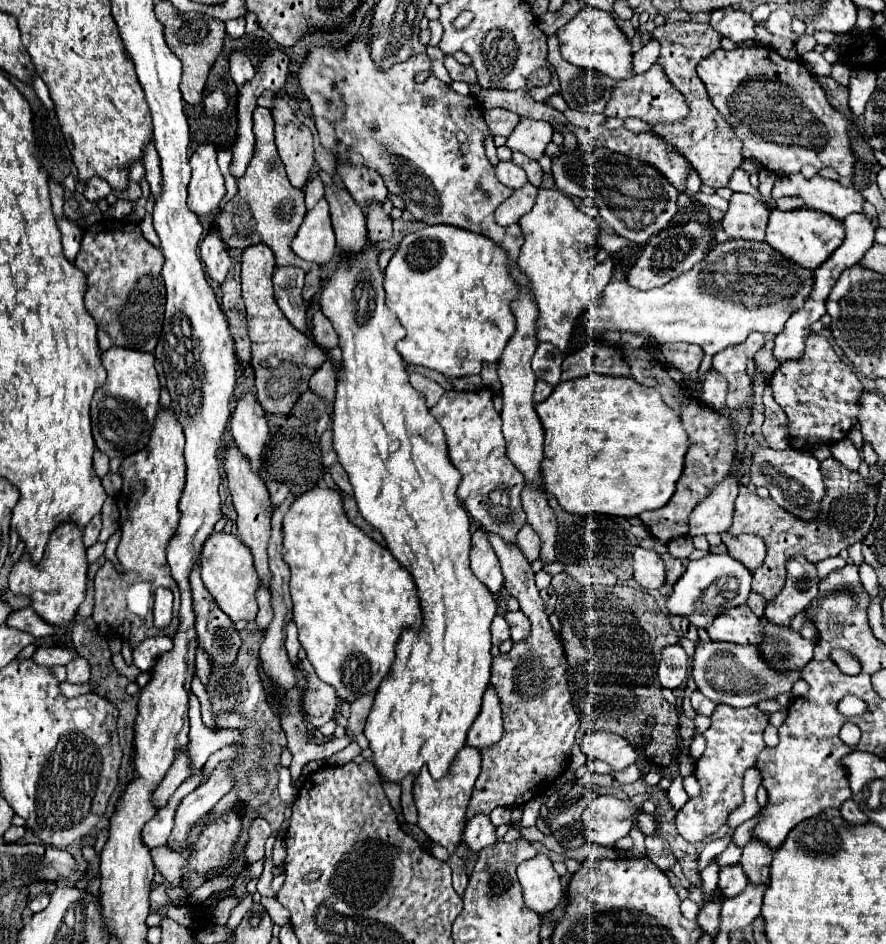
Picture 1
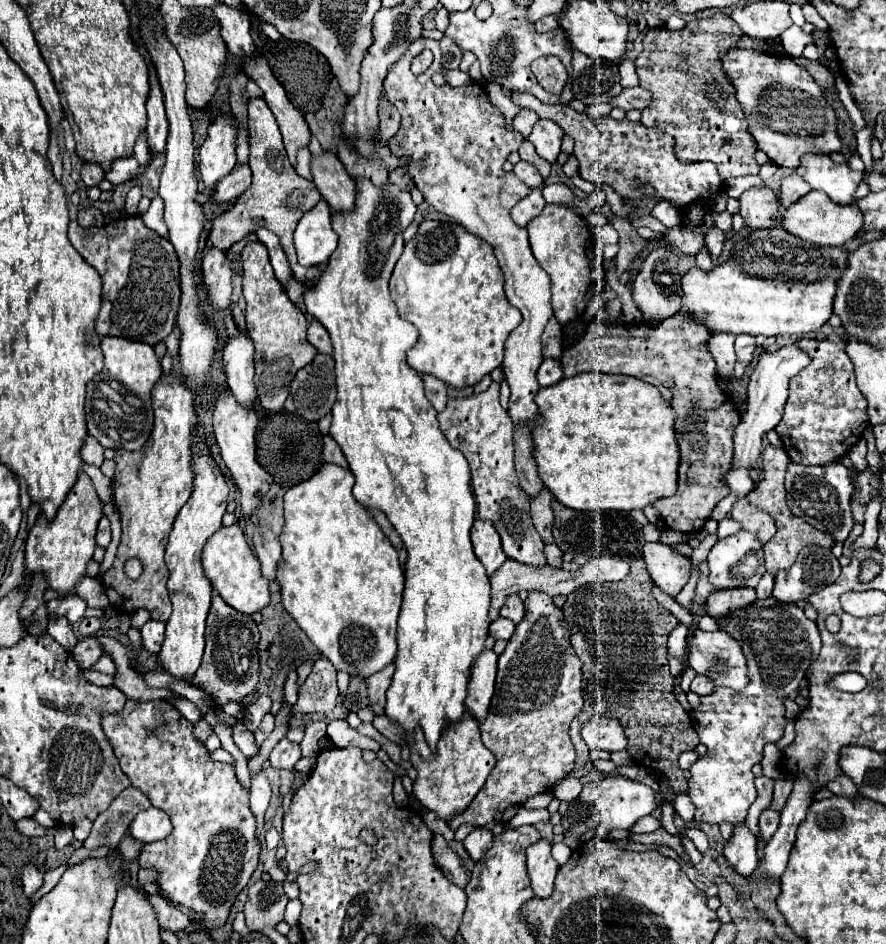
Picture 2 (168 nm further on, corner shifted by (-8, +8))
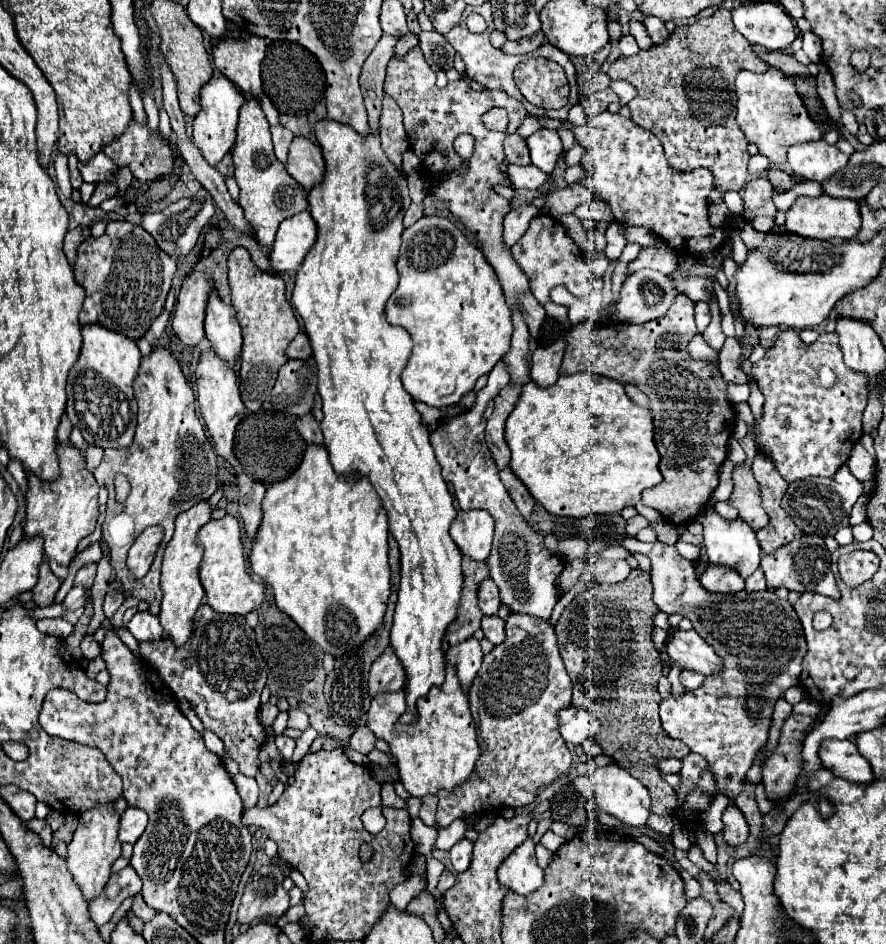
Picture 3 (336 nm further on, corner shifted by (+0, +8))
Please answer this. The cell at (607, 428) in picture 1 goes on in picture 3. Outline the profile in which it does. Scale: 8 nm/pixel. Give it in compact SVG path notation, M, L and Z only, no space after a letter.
M573 373L573 375L561 375L557 379L555 385L551 387L535 387L535 383L527 383L523 385L521 397L515 405L515 409L511 411L507 425L505 425L505 437L507 437L507 445L511 449L511 471L525 483L525 487L529 489L529 493L535 497L537 503L541 503L549 513L553 515L563 515L563 517L587 517L587 515L595 515L595 513L617 513L625 507L633 507L641 501L641 493L645 489L651 489L655 485L659 485L663 481L661 471L659 471L659 453L655 447L655 439L653 439L653 417L651 411L645 407L637 407L637 403L633 403L633 399L625 393L623 383L615 381L615 379L607 379L607 377L597 377L591 373Z

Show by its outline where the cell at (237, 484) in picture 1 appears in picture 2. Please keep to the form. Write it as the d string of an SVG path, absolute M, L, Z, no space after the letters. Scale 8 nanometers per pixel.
M229 389L221 391L221 395L213 405L213 433L221 449L221 457L239 487L243 517L251 515L257 509L263 493L267 493L267 489L273 485L273 477L255 459L255 429L257 429L255 411L251 407L241 405Z

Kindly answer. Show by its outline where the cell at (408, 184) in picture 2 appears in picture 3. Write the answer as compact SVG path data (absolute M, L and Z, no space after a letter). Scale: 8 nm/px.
M385 95L385 101L383 101L379 137L381 137L381 147L387 153L389 161L393 161L393 165L401 173L401 157L409 149L409 143L407 143L403 121L401 121L401 109L387 95Z

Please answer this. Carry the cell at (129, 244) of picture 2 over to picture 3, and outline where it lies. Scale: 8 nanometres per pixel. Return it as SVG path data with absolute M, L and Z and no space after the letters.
M109 221L107 231L101 237L89 235L77 247L73 271L77 283L87 291L79 313L81 325L99 323L133 341L141 339L149 331L151 323L163 313L175 269L175 259L163 253L163 249L155 245L155 239L141 225L133 225L129 221Z

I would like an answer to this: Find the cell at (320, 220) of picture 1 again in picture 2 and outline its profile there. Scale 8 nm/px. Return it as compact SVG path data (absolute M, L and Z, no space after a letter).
M323 199L299 219L293 243L299 265L311 267L325 263L331 257L337 247L337 235L331 227L329 205Z

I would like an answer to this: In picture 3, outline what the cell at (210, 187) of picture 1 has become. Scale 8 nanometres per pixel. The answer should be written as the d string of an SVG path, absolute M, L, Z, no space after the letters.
M213 77L203 89L201 89L201 111L193 119L193 143L201 149L203 159L215 167L227 151L233 149L235 143L235 127L237 127L237 115L239 107L243 105L241 91L227 79L227 77Z

